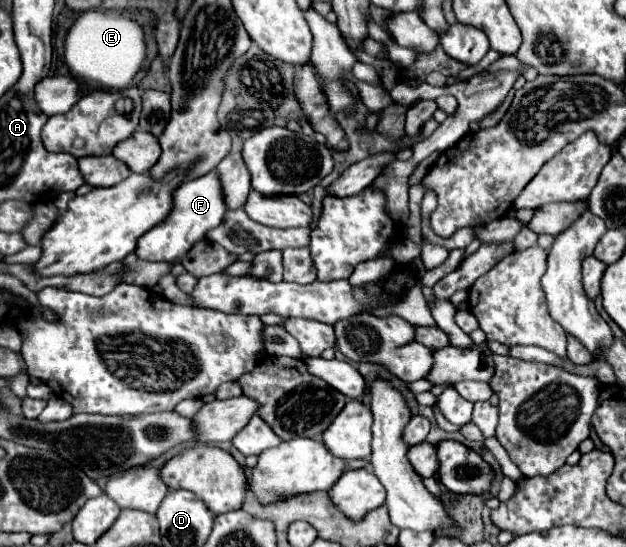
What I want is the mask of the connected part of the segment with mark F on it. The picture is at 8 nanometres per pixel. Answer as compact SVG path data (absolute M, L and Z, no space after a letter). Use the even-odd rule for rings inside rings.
M214 170L200 178L188 180L180 184L180 188L174 194L174 210L170 218L160 222L146 234L142 234L138 238L138 246L134 254L140 260L148 260L148 262L174 262L176 258L182 258L184 254L188 254L190 248L196 242L200 242L212 228L220 226L224 220L224 214L226 214L226 206L224 206L224 198L220 194L220 182Z

